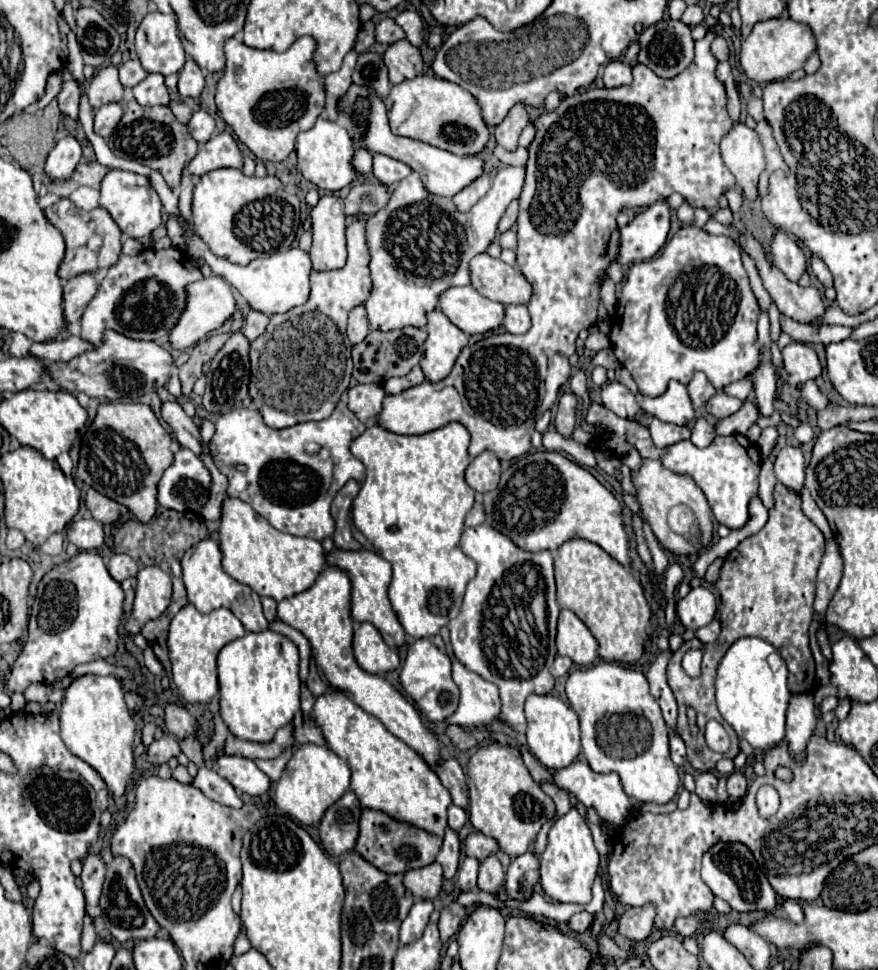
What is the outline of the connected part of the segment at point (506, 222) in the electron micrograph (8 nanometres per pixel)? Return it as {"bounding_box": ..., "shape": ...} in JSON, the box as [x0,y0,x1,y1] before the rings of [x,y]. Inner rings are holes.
{"bounding_box":[498,200,518,232],"shape":[[[514,200],[514,202],[508,206],[508,210],[504,212],[504,216],[502,216],[500,224],[498,224],[498,232],[510,230],[510,228],[514,226],[514,222],[516,222],[516,216],[518,216],[518,200]]]}

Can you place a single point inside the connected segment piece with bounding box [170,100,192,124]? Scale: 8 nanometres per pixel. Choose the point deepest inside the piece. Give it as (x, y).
(181, 111)

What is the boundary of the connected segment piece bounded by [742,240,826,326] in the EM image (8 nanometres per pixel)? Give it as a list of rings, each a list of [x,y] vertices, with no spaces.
[[[742,240],[742,246],[756,260],[764,288],[776,302],[778,310],[800,324],[818,326],[816,320],[826,312],[822,292],[816,286],[802,288],[796,282],[786,280],[786,276],[770,262],[764,248],[756,240]]]

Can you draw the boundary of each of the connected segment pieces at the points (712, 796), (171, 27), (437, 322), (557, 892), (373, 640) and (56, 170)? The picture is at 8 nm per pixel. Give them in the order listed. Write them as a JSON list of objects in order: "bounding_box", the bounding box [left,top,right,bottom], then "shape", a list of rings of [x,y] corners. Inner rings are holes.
[{"bounding_box":[696,772,718,802],"shape":[[[700,772],[696,778],[696,794],[704,800],[704,802],[716,802],[718,794],[718,776],[712,772]]]},{"bounding_box":[136,12,186,76],"shape":[[[160,12],[146,14],[136,30],[136,54],[148,72],[158,72],[162,76],[178,74],[180,68],[184,66],[186,54],[182,48],[182,40],[178,36],[176,16],[168,16],[168,14],[160,14]]]},{"bounding_box":[420,308,468,382],"shape":[[[438,308],[428,312],[426,318],[428,338],[424,342],[420,368],[424,370],[426,380],[438,382],[450,374],[458,354],[468,344],[468,336],[460,328],[456,328]]]},{"bounding_box":[540,808,600,904],"shape":[[[572,808],[566,816],[558,818],[548,832],[548,844],[540,856],[540,886],[558,902],[588,904],[592,900],[592,884],[596,880],[598,866],[600,854],[594,846],[590,828],[578,810]]]},{"bounding_box":[354,622,400,674],"shape":[[[360,622],[354,630],[354,656],[360,668],[370,674],[386,674],[400,664],[398,652],[390,648],[382,634],[370,622]]]},{"bounding_box":[44,136,82,182],"shape":[[[64,136],[62,140],[56,142],[56,146],[52,148],[52,152],[48,154],[44,170],[46,170],[48,178],[66,182],[72,176],[74,168],[78,166],[80,158],[82,158],[82,148],[76,142],[76,138]]]}]

